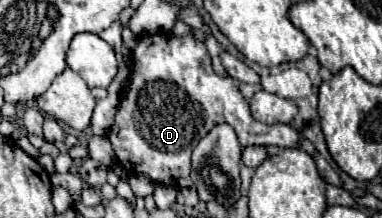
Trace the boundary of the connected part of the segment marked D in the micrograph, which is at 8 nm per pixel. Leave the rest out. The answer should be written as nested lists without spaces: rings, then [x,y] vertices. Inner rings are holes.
[[[154,34],[138,38],[132,50],[134,68],[130,80],[120,92],[120,104],[108,140],[122,168],[134,174],[146,174],[156,184],[166,184],[176,190],[190,188],[190,152],[196,144],[196,124],[230,122],[242,146],[280,146],[296,148],[302,142],[298,130],[288,124],[268,126],[252,118],[248,102],[240,94],[236,82],[218,76],[212,70],[212,60],[202,42],[194,42],[190,34],[174,36]]]

